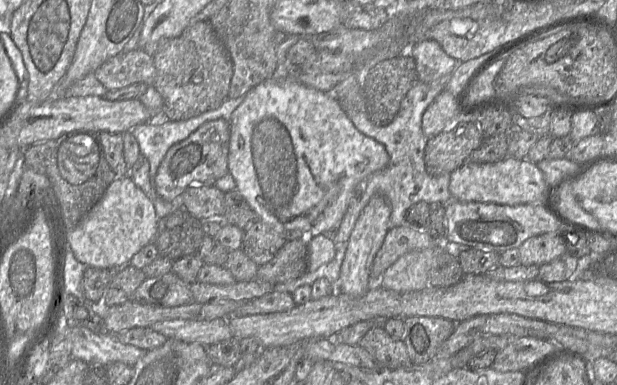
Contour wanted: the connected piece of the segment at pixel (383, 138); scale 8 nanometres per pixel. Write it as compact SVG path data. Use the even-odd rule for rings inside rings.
M445 75L430 83L418 80L403 98L395 118L385 126L378 126L368 118L365 112L365 103L364 110L357 110L357 106L354 106L353 109L346 109L345 113L348 118L362 134L385 146L390 161L384 169L371 174L357 185L340 225L331 234L335 243L349 241L358 217L374 195L386 197L391 204L389 229L408 224L405 219L407 210L420 201L430 204L449 203L453 200L449 190L450 174L432 176L426 170L424 155L429 138L422 130L422 116L425 110L445 90L450 75Z

